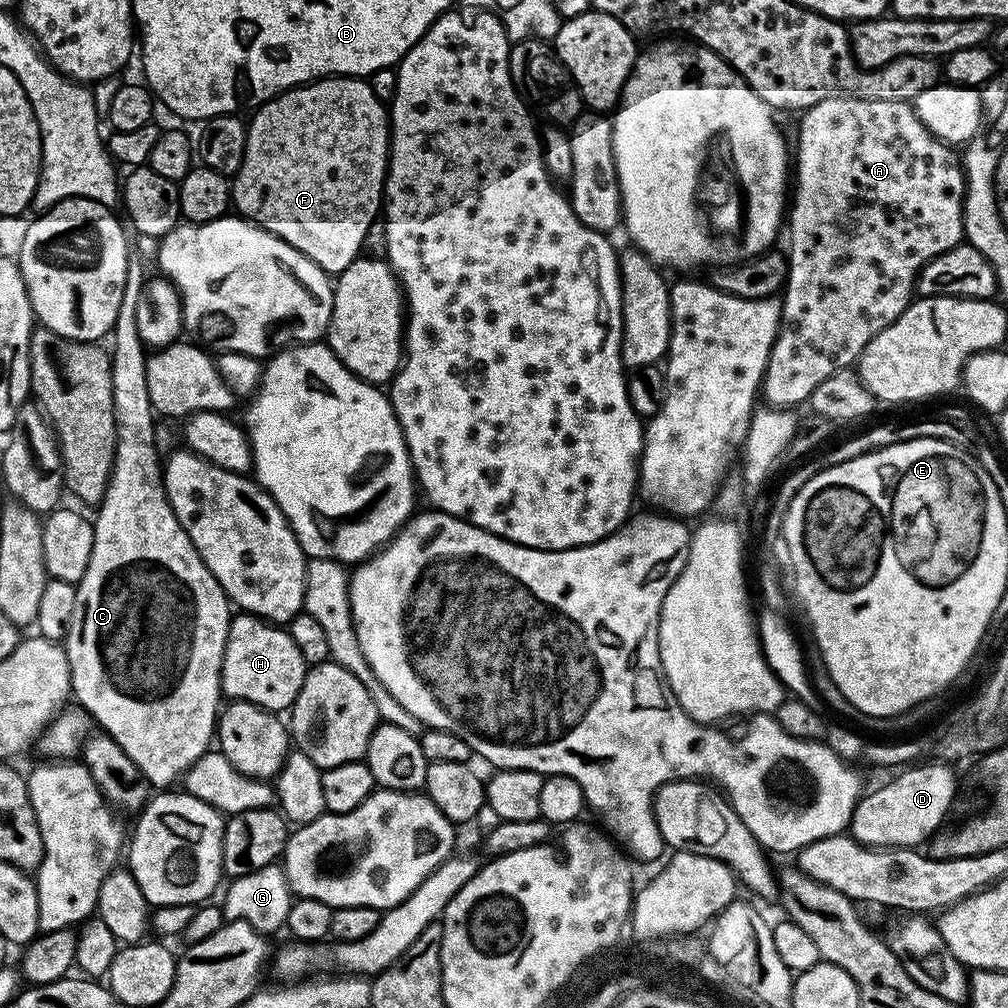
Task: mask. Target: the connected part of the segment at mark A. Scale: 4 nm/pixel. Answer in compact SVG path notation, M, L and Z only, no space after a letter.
M831 96L814 106L803 109L800 120L800 134L797 136L794 152L794 184L796 180L796 201L791 201L786 224L792 227L792 245L786 248L788 257L788 283L780 300L780 331L772 343L768 365L764 371L762 400L776 410L792 410L795 404L809 399L818 382L826 382L830 374L843 368L852 368L859 361L864 347L876 334L907 310L914 299L916 277L928 263L946 250L958 246L964 240L964 190L966 181L961 161L949 145L937 140L926 130L918 118L915 107L909 101L882 102L857 96Z

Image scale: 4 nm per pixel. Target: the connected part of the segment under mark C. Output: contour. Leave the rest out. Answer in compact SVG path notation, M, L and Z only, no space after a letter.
M136 250L129 251L127 264L126 286L123 288L122 302L119 303L118 317L115 318L115 326L112 331L114 338L114 350L111 349L111 393L114 394L114 424L115 424L115 458L112 463L112 473L108 479L108 488L104 492L104 499L100 501L95 509L94 527L94 550L90 550L90 566L86 566L86 574L82 574L79 584L76 585L76 597L74 598L74 618L70 618L70 630L66 637L66 651L68 654L68 665L72 675L71 695L75 703L88 713L93 721L96 720L101 729L107 732L122 750L126 750L128 757L142 770L142 774L147 778L149 785L156 790L164 790L181 779L185 772L202 758L202 754L209 751L213 743L214 733L218 723L218 713L222 708L222 693L220 691L220 671L222 670L222 658L224 657L224 647L228 641L228 622L230 619L230 601L228 595L218 586L214 574L202 562L194 542L182 530L178 518L168 501L168 495L164 489L164 474L162 471L162 458L158 456L158 446L156 444L156 419L155 409L152 407L149 396L149 386L146 385L145 362L147 360L146 346L141 342L138 336L137 314L138 295L144 288L146 273Z

